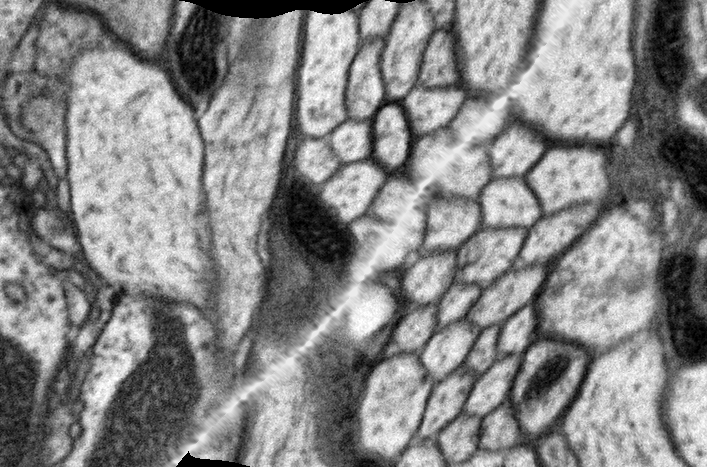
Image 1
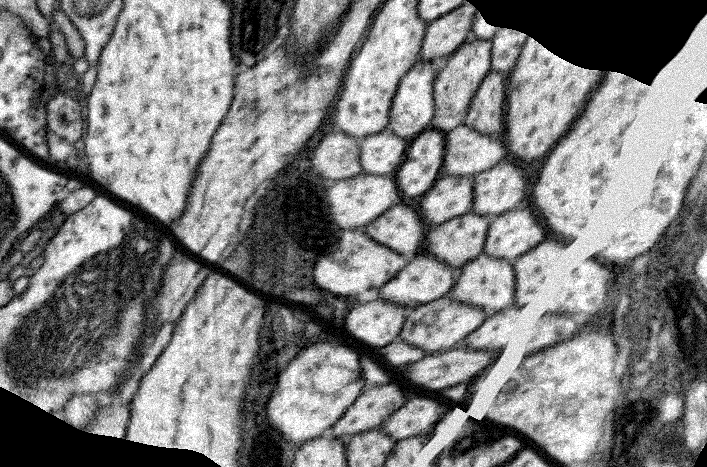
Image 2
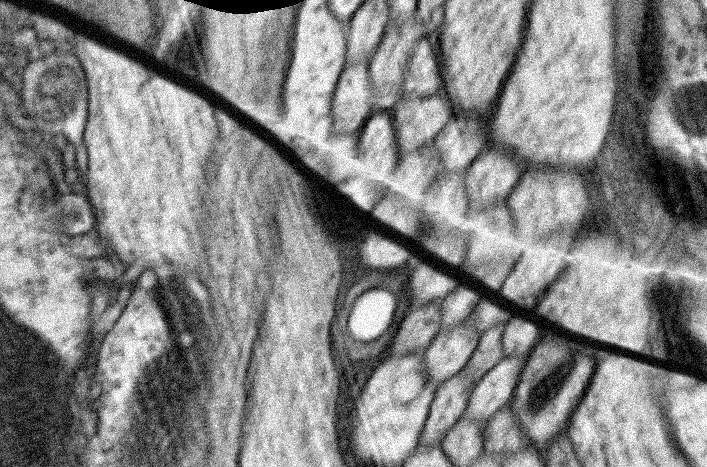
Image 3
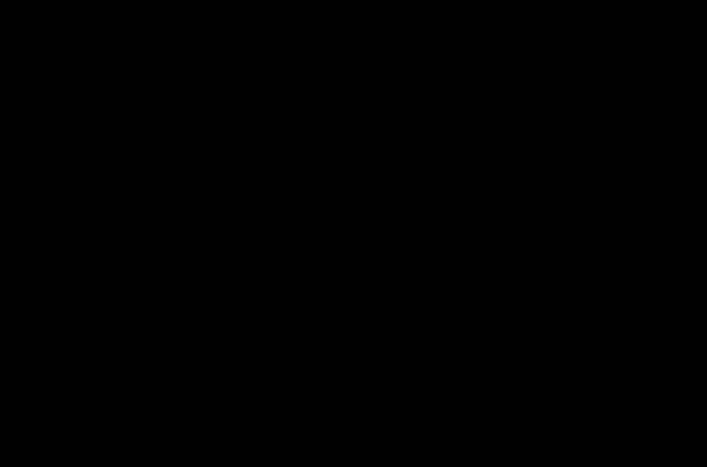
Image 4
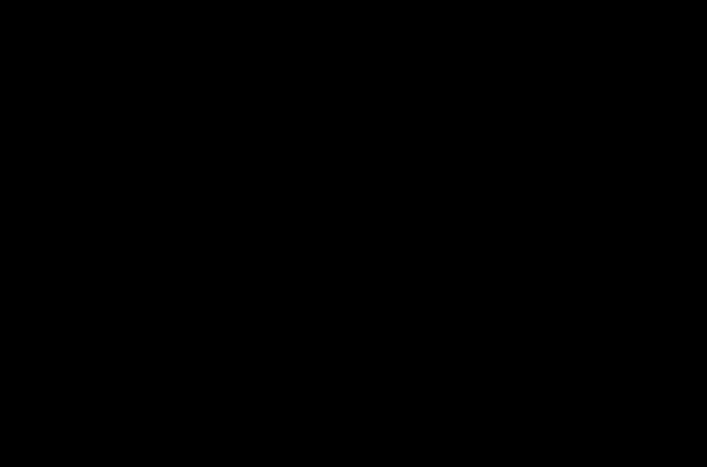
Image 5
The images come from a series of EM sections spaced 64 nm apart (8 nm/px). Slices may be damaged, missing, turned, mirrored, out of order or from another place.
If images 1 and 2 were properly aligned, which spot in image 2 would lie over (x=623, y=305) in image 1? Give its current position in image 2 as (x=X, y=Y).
(x=569, y=428)

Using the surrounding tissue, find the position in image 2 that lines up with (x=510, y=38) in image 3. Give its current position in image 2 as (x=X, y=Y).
(x=567, y=108)

